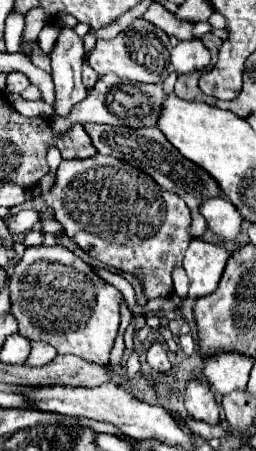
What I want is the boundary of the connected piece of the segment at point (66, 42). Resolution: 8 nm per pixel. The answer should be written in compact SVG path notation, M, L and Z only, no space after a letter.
M64 27L56 39L54 49L48 53L52 61L52 79L56 87L54 109L58 115L66 117L70 109L86 97L86 87L82 85L80 73L84 65L84 41L74 29Z

